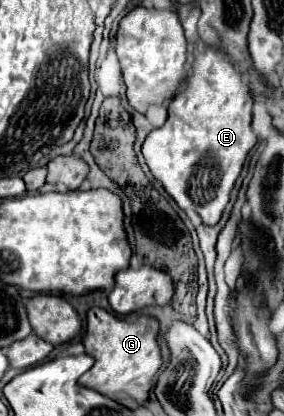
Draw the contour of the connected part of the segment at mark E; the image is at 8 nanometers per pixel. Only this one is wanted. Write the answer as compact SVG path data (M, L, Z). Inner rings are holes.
M206 48L204 54L196 52L192 74L188 76L184 90L178 92L168 106L166 124L152 130L142 144L142 154L152 176L162 182L164 190L176 200L182 210L194 210L206 226L216 226L222 218L222 212L230 202L230 194L242 172L248 152L256 144L256 134L250 128L252 104L254 100L250 96L250 88L246 86L238 70L230 64L230 60L214 48Z

